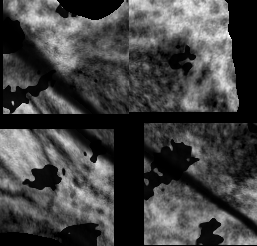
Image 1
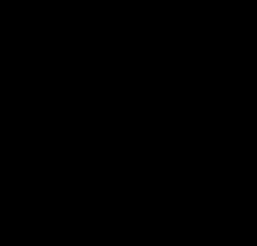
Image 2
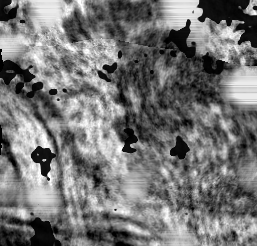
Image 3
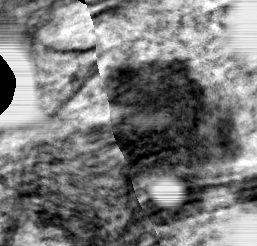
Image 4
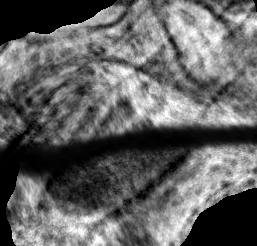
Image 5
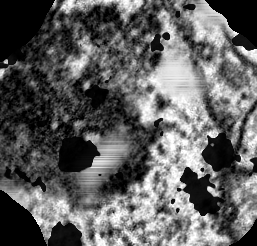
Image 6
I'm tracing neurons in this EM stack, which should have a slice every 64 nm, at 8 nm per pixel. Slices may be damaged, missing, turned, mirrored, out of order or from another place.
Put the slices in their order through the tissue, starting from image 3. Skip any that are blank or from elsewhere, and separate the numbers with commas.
3, 1, 4, 5, 6

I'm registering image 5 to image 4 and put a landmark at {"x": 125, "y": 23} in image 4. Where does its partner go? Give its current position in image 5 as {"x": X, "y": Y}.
{"x": 199, "y": 116}

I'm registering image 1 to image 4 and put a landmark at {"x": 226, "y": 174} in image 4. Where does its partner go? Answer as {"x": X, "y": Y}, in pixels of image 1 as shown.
{"x": 138, "y": 22}

